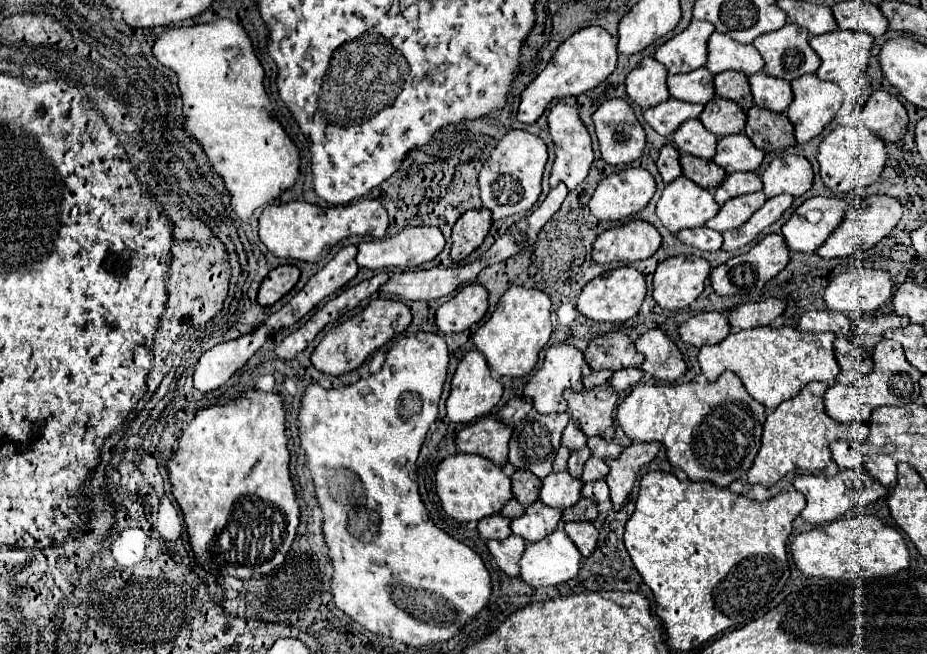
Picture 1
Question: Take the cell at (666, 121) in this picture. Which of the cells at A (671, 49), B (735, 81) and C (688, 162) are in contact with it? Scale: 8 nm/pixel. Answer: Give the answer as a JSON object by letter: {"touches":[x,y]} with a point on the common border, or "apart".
{"A":"apart","B":"apart","C":"apart"}

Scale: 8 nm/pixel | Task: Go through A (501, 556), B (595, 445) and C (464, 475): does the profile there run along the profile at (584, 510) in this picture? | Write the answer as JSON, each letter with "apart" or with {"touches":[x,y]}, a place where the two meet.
{"A":"apart","B":"apart","C":"apart"}

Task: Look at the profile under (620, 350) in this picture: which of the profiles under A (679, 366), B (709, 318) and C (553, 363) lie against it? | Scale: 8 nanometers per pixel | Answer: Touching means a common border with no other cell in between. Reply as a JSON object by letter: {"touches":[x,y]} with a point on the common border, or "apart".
{"A":{"touches":[639,352]},"B":"apart","C":{"touches":[586,362]}}

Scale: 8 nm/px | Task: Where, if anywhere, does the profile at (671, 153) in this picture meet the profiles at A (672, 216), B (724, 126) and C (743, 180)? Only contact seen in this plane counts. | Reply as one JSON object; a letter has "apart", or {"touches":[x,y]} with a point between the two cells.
{"A":{"touches":[673,179]},"B":"apart","C":"apart"}

